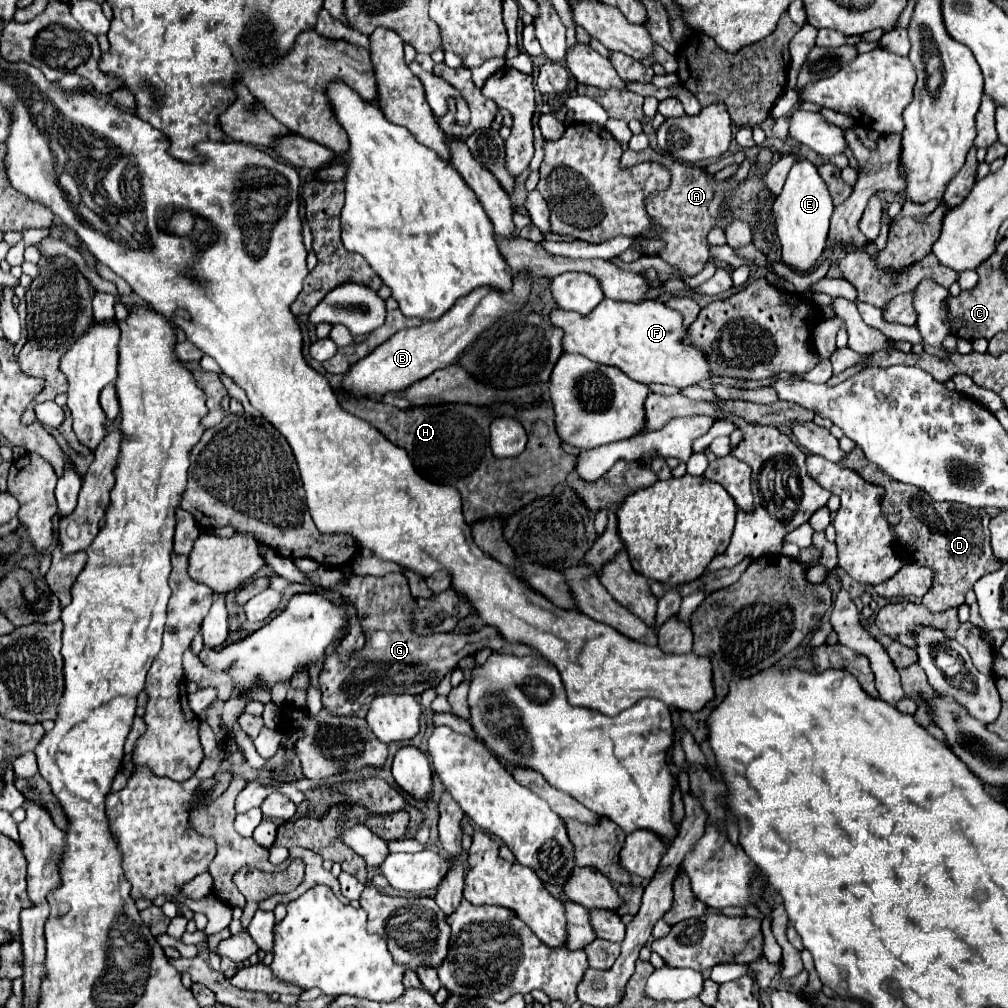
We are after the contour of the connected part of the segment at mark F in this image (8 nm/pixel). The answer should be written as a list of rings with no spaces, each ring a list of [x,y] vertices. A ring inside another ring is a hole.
[[[604,298],[600,306],[596,306],[586,316],[554,306],[548,318],[556,328],[564,330],[564,352],[582,354],[592,362],[616,366],[636,382],[672,384],[686,388],[704,378],[712,378],[714,382],[722,382],[724,386],[736,386],[734,378],[718,378],[710,374],[704,354],[688,344],[682,316],[676,310],[666,308],[660,300],[644,300],[640,304],[632,304]]]

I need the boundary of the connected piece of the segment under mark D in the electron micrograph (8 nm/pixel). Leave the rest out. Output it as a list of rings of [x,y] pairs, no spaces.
[[[858,446],[840,460],[842,466],[860,474],[866,482],[878,484],[886,490],[882,498],[882,514],[890,522],[896,536],[896,554],[902,562],[916,562],[920,566],[934,570],[934,584],[924,594],[922,604],[930,612],[944,612],[948,608],[964,604],[964,596],[972,590],[974,582],[984,574],[1000,568],[1000,562],[990,548],[990,516],[984,508],[970,508],[964,504],[936,502],[926,492],[892,480],[876,464],[864,460],[864,454]]]

